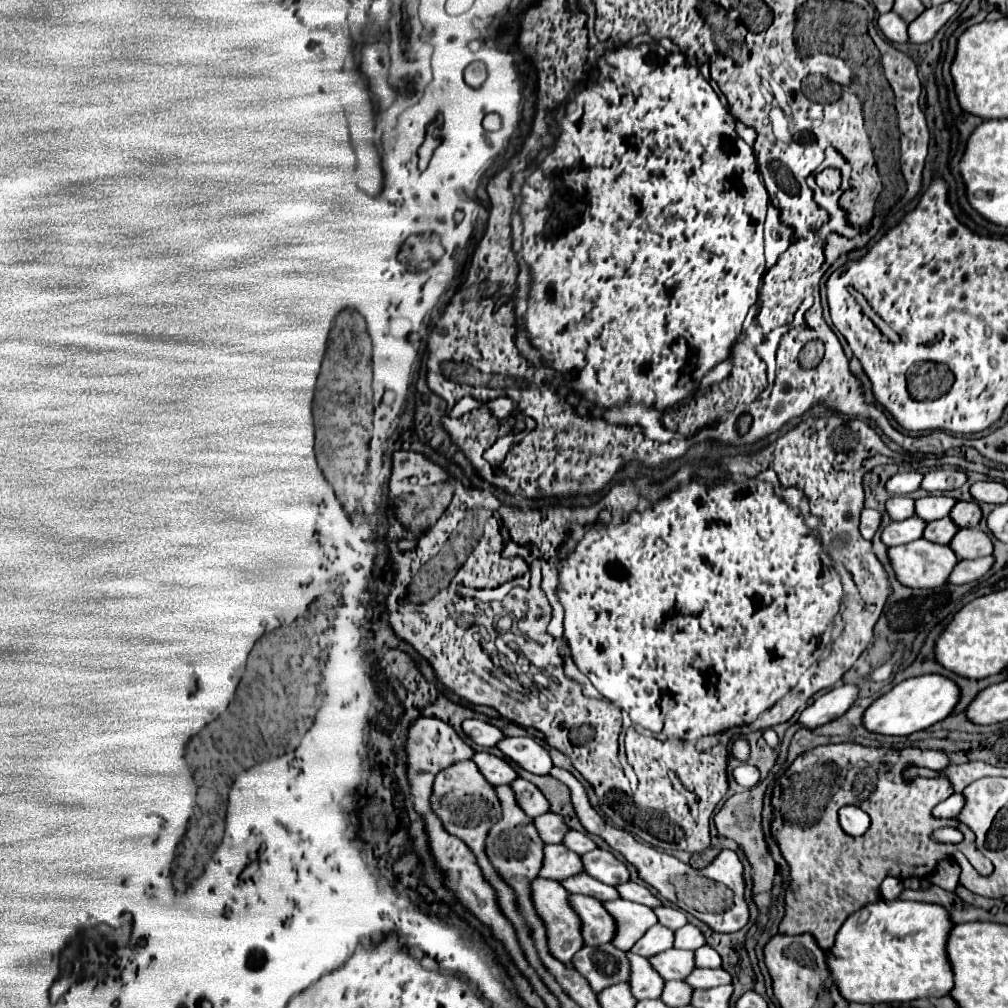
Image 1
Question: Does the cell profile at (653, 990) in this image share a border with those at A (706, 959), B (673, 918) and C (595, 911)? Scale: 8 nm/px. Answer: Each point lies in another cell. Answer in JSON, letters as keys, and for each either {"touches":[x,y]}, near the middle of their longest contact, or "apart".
{"A":"apart","B":"apart","C":"apart"}

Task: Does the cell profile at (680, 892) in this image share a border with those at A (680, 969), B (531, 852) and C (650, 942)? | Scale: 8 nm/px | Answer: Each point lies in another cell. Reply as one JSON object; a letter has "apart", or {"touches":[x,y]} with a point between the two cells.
{"A":"apart","B":"apart","C":"apart"}

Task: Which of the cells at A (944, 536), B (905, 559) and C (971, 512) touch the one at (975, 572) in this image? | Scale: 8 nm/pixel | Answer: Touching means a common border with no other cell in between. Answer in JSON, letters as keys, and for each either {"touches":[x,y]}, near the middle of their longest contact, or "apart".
{"A":"apart","B":{"touches":[953,570]},"C":"apart"}

